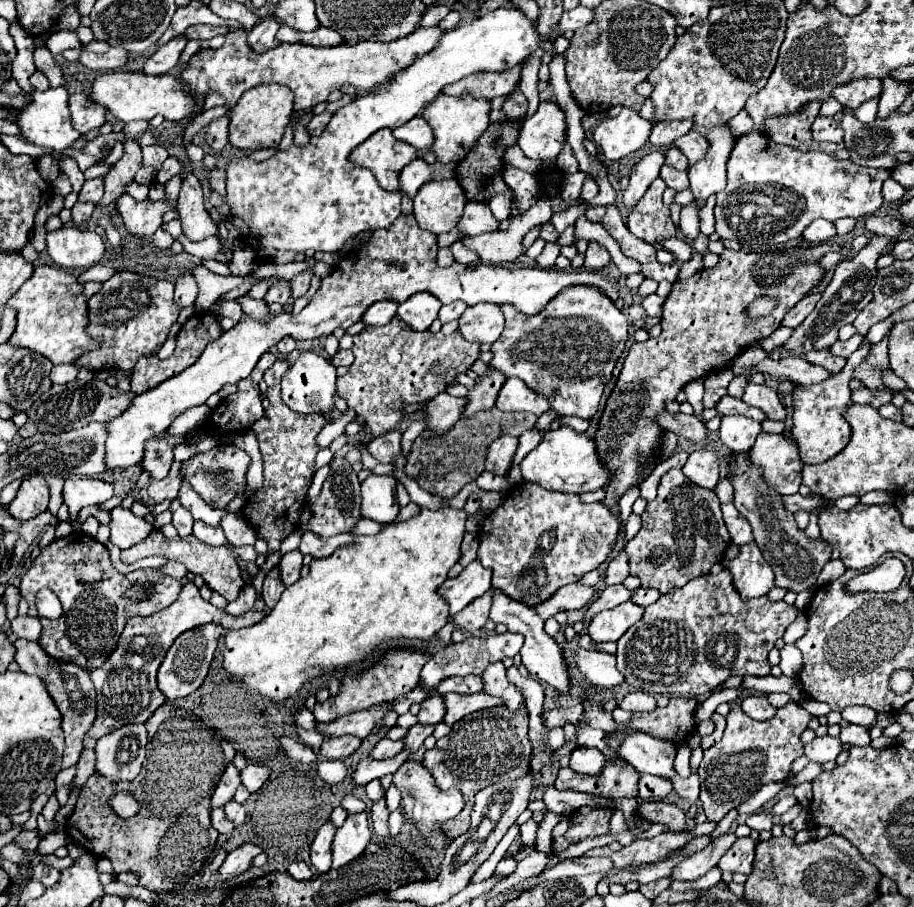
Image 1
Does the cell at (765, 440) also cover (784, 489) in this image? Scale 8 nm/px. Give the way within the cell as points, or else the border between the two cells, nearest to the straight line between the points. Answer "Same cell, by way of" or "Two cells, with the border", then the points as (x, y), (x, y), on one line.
Same cell, by way of (774, 465)

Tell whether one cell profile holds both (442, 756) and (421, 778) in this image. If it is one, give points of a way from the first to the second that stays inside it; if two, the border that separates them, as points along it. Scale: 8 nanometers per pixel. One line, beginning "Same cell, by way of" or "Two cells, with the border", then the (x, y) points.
Two cells, with the border (421, 762), (423, 767), (428, 769), (429, 773), (433, 776), (437, 789), (451, 790), (455, 788), (462, 794)

